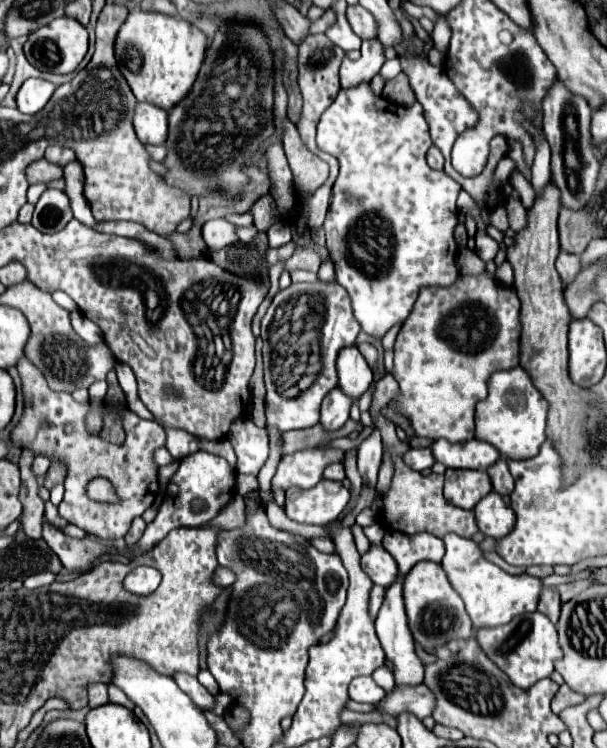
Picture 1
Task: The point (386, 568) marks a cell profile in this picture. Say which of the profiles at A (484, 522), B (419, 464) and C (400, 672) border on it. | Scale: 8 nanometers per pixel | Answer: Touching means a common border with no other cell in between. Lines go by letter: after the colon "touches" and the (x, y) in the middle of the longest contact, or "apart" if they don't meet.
A: apart
B: apart
C: touches (392, 582)

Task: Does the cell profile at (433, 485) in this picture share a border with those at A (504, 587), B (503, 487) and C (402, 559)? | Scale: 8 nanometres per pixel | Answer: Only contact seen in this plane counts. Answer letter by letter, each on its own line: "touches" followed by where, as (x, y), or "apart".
A: touches (457, 534)
B: apart
C: touches (415, 533)

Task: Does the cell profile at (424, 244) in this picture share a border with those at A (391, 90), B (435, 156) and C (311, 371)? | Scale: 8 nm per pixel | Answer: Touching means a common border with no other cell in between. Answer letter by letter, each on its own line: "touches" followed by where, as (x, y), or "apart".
A: touches (397, 103)
B: touches (428, 162)
C: touches (351, 303)

